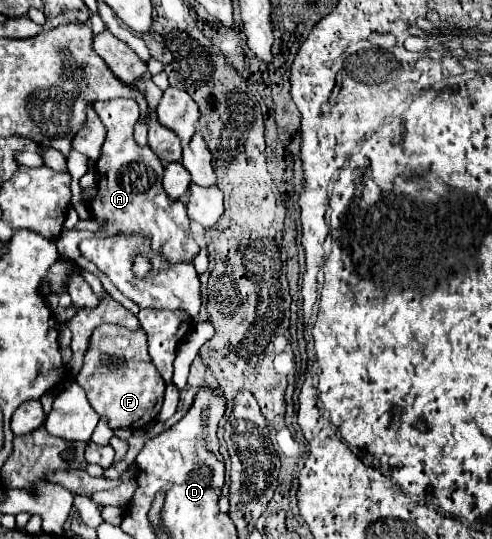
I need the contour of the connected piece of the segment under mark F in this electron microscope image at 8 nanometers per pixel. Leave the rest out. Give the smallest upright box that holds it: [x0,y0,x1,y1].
[75,323,165,431]

